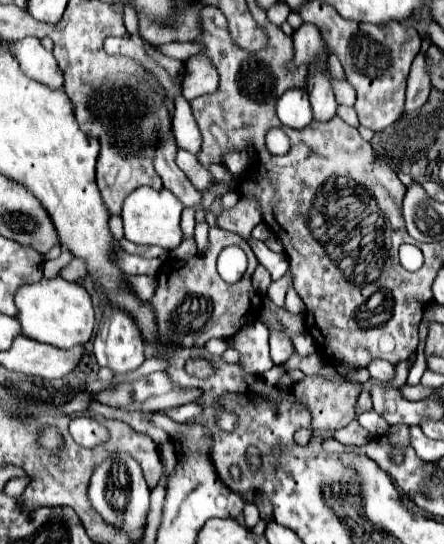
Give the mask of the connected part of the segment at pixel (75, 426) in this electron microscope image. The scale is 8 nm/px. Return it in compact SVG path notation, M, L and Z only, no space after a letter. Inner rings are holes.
M78 417L71 420L69 432L81 447L97 447L107 441L109 431L103 425L89 417Z

